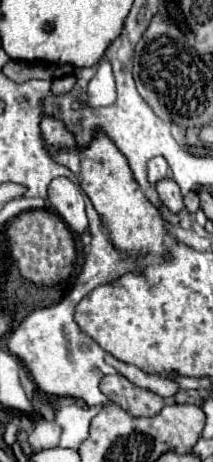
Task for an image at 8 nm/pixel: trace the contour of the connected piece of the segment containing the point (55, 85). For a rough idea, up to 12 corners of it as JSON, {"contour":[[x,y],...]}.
{"contour":[[75,75],[57,77],[51,81],[53,95],[65,95],[75,85]]}

